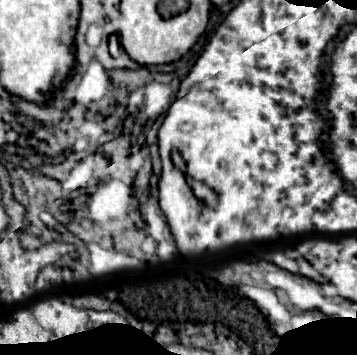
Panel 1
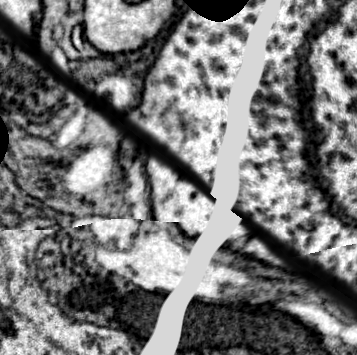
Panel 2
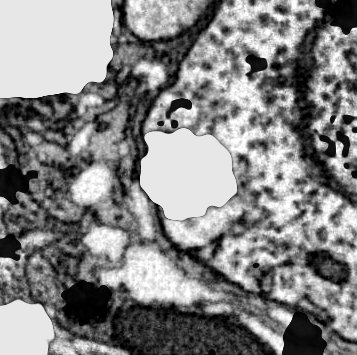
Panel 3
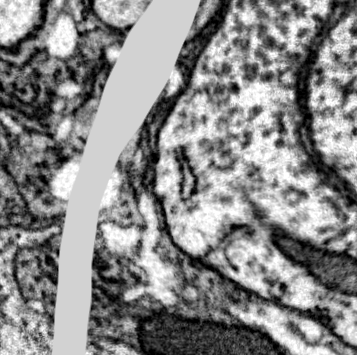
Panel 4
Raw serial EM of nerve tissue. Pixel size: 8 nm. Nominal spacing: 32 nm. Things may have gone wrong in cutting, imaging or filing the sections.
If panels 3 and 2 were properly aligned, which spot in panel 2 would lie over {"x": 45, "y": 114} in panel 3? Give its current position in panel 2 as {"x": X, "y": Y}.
{"x": 30, "y": 103}

